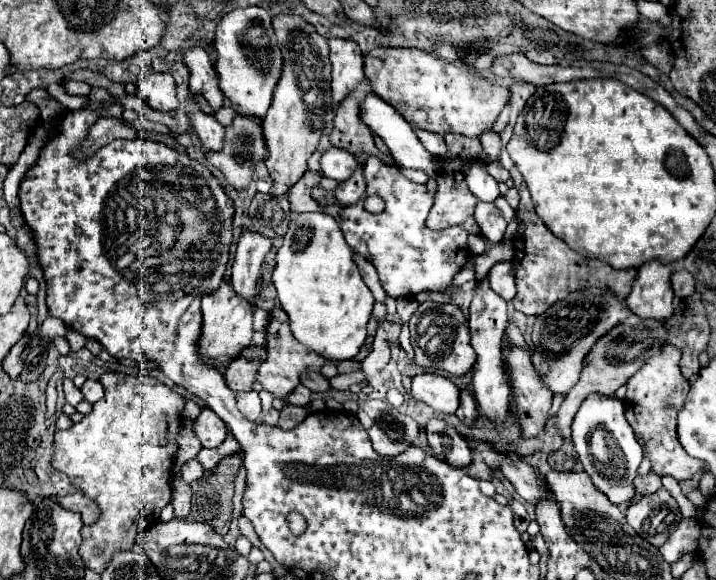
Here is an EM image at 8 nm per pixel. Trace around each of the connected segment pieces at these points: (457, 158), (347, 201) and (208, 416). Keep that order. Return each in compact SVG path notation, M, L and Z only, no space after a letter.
M448 133L448 135L444 135L444 139L446 139L446 143L448 143L450 153L448 153L446 159L442 159L442 175L436 179L438 191L436 191L436 195L434 195L434 207L432 207L432 211L430 211L426 223L428 223L430 229L444 229L444 227L458 225L458 227L464 227L468 233L478 235L478 233L480 233L480 227L478 227L476 221L474 221L474 205L476 205L478 201L474 201L474 195L470 193L470 189L468 189L466 183L464 183L464 167L466 167L466 161L470 161L470 159L484 161L486 167L490 169L490 173L494 173L494 175L504 175L504 179L510 179L510 173L508 173L498 161L496 161L496 163L488 161L488 157L484 155L482 145L480 145L478 139L470 139L470 137L466 137L466 135L456 135L456 133Z
M358 167L358 171L348 181L340 183L340 187L334 191L334 195L336 195L338 203L344 207L364 199L366 197L366 181L362 175L362 167Z
M204 407L196 419L196 435L204 447L218 447L228 435L228 427L214 411Z

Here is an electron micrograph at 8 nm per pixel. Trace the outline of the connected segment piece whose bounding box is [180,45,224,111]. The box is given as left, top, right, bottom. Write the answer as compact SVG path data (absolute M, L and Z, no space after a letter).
M192 45L190 49L182 49L180 55L188 69L190 89L194 93L202 93L208 99L210 107L216 111L222 105L224 95L218 87L218 75L214 71L210 55L204 49L200 49L198 45Z

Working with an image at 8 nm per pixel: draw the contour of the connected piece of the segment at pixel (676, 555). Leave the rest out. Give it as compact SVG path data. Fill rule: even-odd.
M682 519L674 535L660 547L666 563L676 563L686 553L696 553L700 543L700 523L696 519Z

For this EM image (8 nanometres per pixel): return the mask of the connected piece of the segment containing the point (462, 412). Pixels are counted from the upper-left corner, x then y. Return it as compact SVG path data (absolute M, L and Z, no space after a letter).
M466 389L460 391L460 407L456 411L456 417L466 425L470 425L476 419L476 401L472 399L472 393L468 393Z

